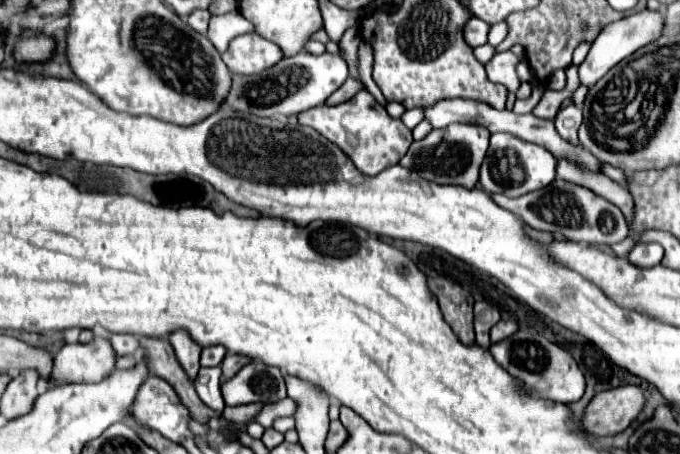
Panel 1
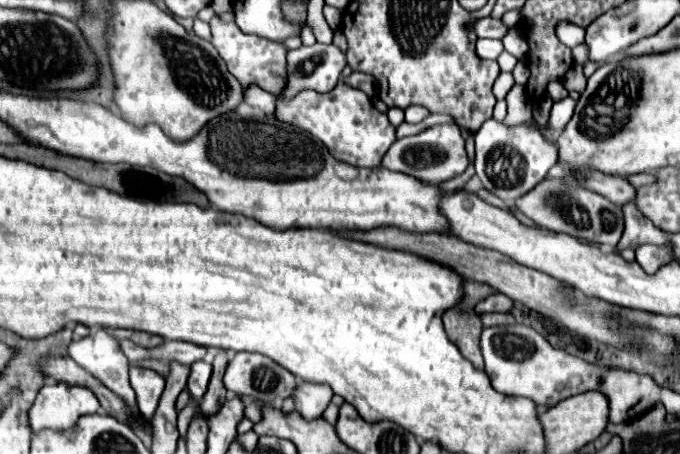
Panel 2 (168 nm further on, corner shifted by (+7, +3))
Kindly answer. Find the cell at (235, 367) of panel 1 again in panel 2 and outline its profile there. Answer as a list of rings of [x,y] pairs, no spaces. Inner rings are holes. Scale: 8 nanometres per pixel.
[[[220,353],[220,355],[214,359],[214,363],[212,363],[214,371],[212,371],[210,387],[208,387],[206,395],[202,397],[202,415],[204,415],[204,417],[210,417],[212,413],[216,415],[216,411],[220,411],[220,407],[224,405],[226,387],[224,387],[224,383],[222,383],[222,377],[224,377],[226,365],[228,365],[228,361],[226,361],[224,353]]]

